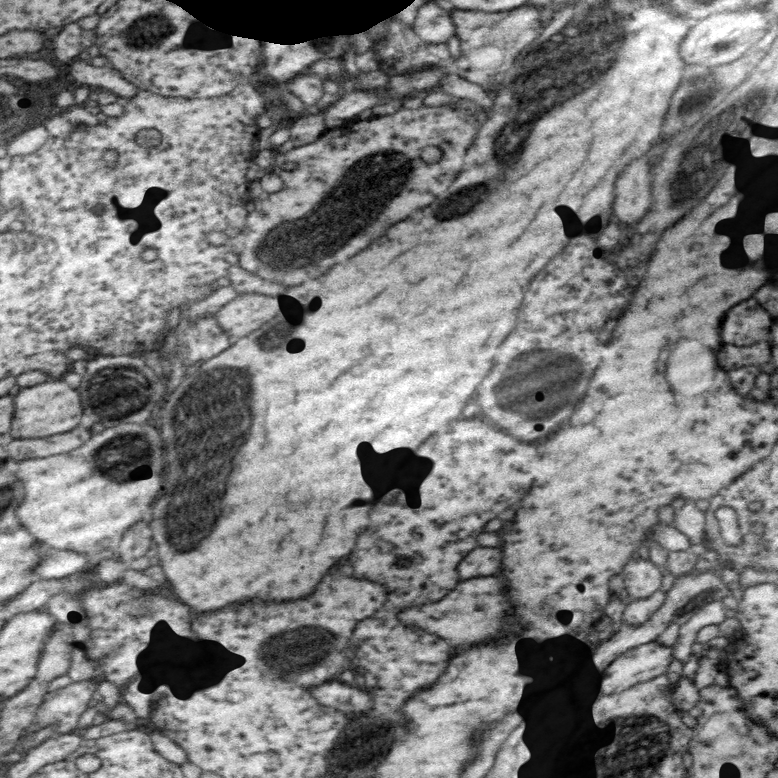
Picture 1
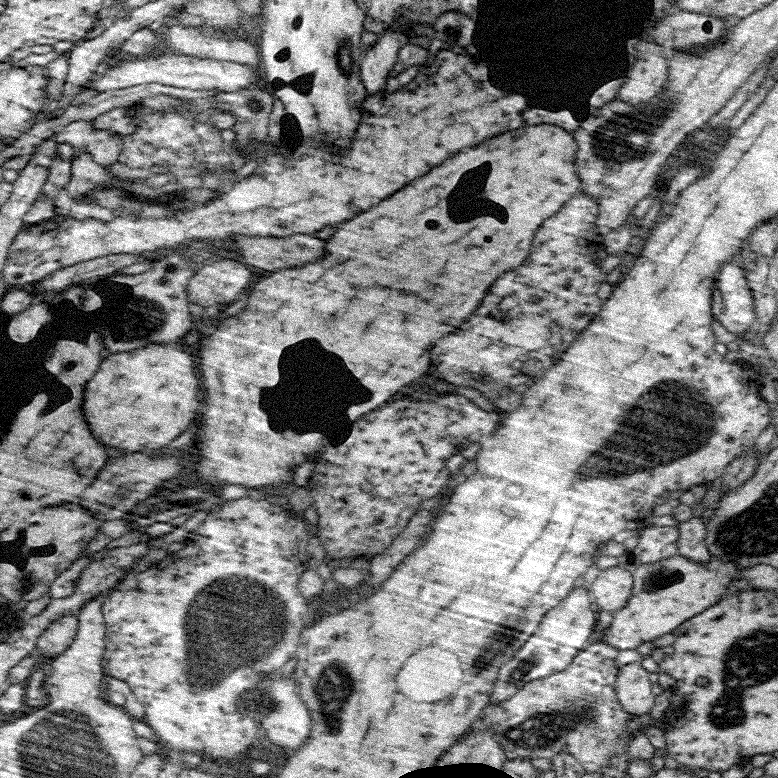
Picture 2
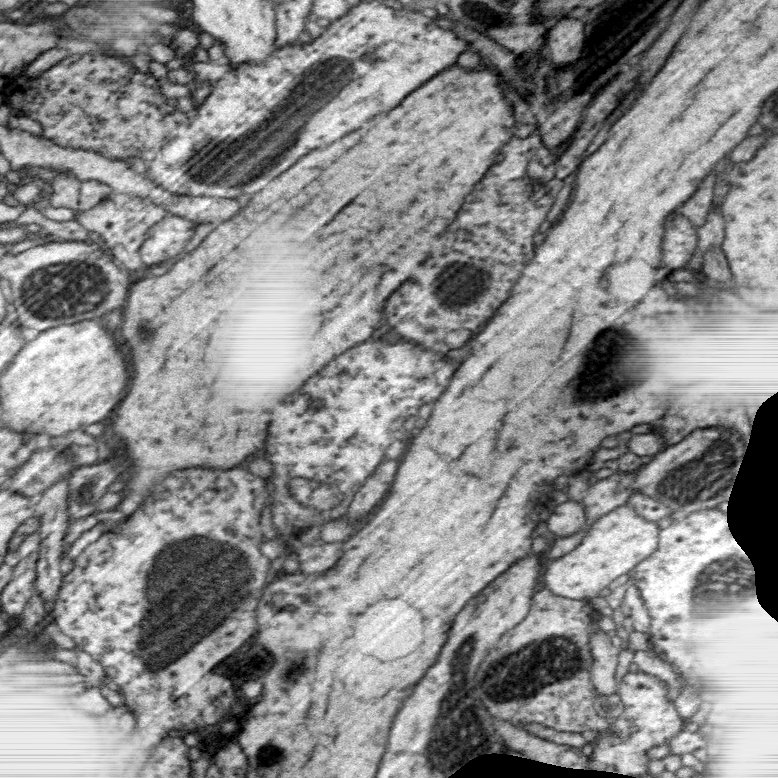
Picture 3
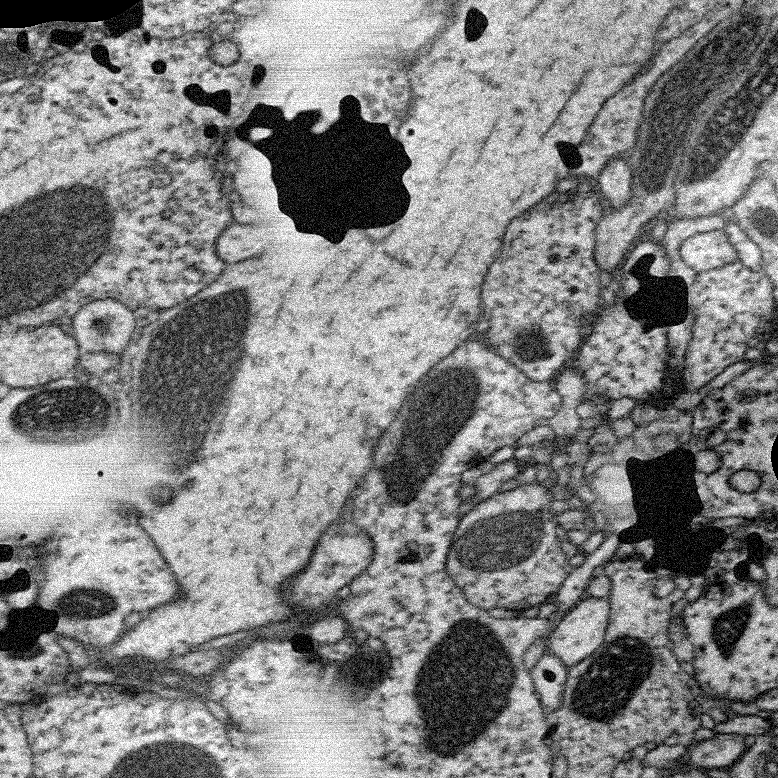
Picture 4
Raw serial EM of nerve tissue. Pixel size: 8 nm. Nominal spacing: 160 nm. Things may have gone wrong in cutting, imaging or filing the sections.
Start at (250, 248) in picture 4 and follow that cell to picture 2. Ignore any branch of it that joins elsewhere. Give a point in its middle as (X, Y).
(220, 283)

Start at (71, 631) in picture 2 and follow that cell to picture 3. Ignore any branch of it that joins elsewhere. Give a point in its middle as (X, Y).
(16, 595)

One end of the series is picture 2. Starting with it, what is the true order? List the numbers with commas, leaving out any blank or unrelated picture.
2, 3, 1, 4

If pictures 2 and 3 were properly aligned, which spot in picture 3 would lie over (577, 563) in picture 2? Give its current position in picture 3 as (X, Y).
(532, 509)

